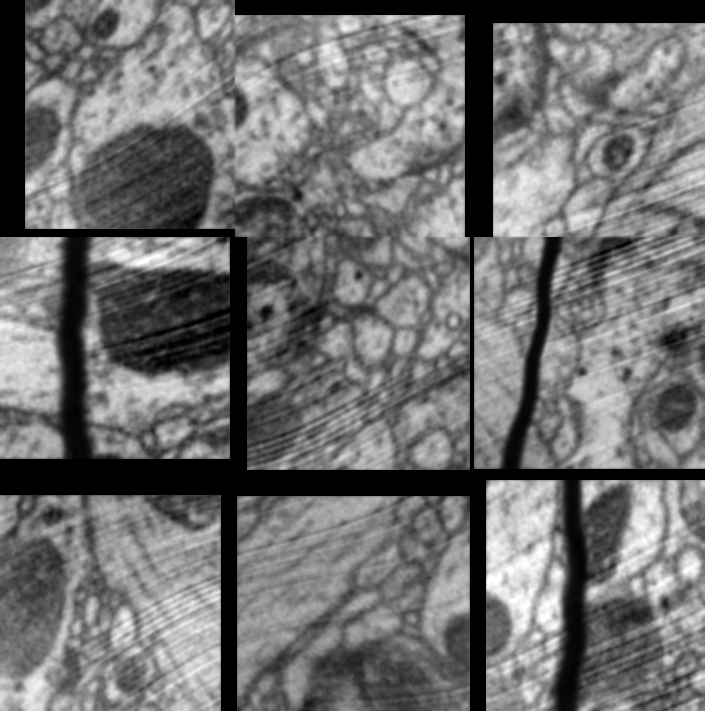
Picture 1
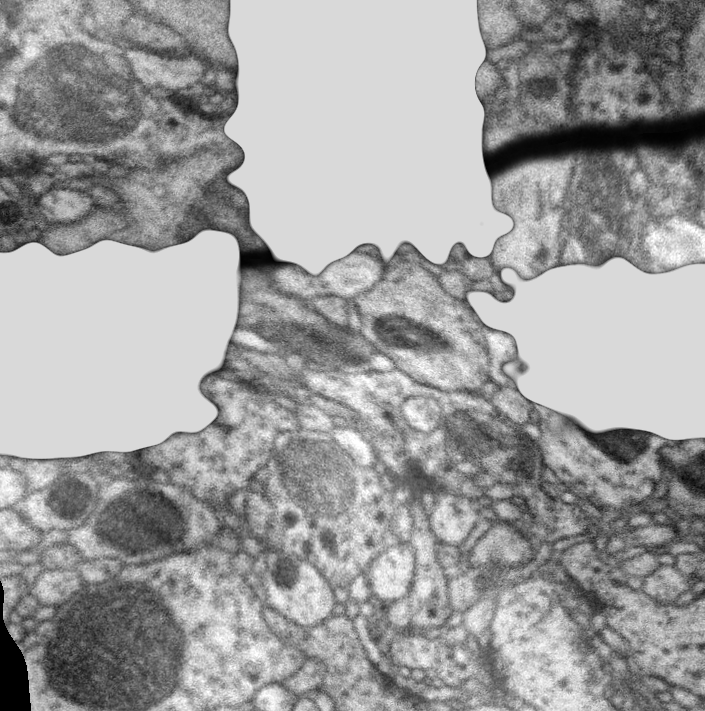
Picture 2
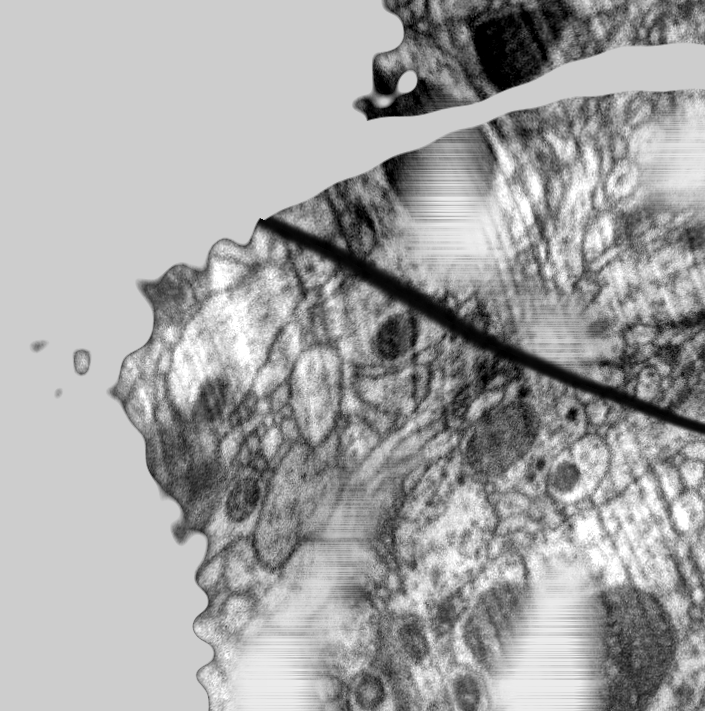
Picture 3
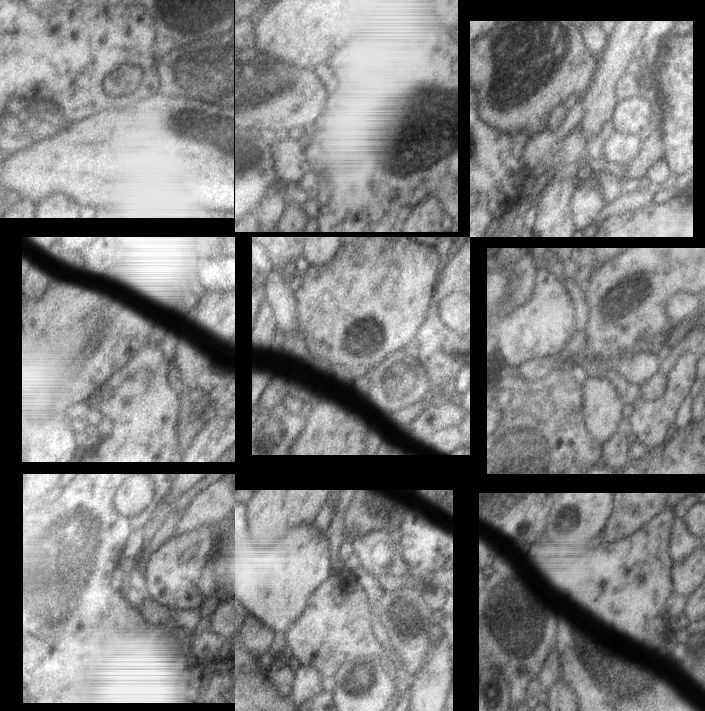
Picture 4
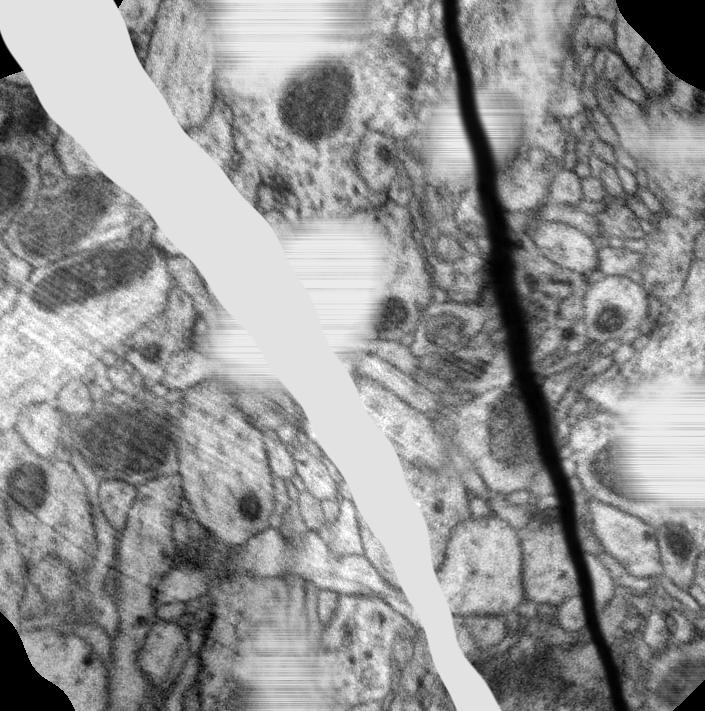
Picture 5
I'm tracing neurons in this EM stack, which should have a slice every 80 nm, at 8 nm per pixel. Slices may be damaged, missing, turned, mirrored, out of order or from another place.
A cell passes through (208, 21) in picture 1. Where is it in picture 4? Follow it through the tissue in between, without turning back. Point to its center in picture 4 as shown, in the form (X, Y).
(689, 574)

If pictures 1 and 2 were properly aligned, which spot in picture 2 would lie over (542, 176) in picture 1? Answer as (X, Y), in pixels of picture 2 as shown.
(499, 20)

